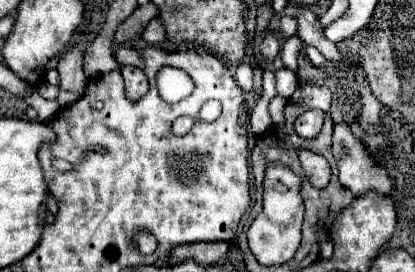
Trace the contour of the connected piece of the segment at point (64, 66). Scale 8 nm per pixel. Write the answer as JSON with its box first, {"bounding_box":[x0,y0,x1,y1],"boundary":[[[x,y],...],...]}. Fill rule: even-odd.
{"bounding_box":[56,47,88,95],"boundary":[[[70,47],[60,59],[56,69],[60,71],[60,89],[66,91],[78,91],[78,95],[84,93],[86,81],[88,77],[82,71],[82,59],[84,59],[84,51],[80,51],[78,47]]]}

